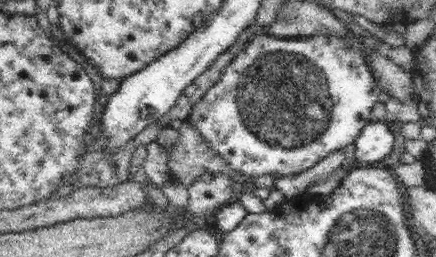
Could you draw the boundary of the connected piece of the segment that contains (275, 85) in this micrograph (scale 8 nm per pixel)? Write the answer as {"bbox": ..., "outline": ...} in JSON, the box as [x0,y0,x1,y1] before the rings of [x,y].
{"bbox":[190,33,382,179],"outline":[[[260,33],[258,37],[254,37],[250,43],[246,43],[242,47],[242,51],[234,57],[234,61],[226,67],[226,71],[222,73],[220,81],[210,87],[210,91],[196,103],[194,113],[190,115],[190,123],[192,127],[196,127],[196,131],[202,133],[202,137],[206,139],[208,147],[212,151],[216,151],[234,171],[240,171],[252,179],[258,179],[266,173],[270,175],[280,175],[280,177],[292,177],[298,175],[310,167],[316,167],[318,161],[322,161],[326,155],[334,153],[334,151],[344,151],[346,147],[354,147],[358,135],[362,133],[362,129],[370,123],[370,113],[374,111],[374,105],[378,103],[378,95],[382,93],[382,89],[378,87],[378,83],[374,81],[366,61],[354,51],[350,49],[346,43],[342,43],[340,39],[326,39],[326,37],[290,37],[290,39],[282,39],[276,35],[264,35]]]}

